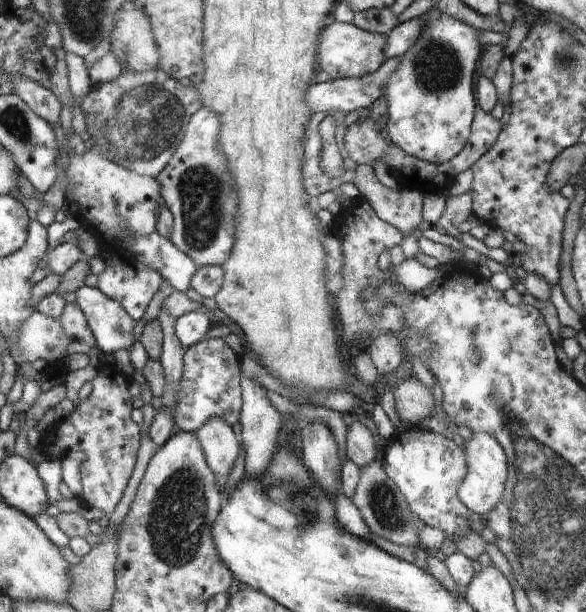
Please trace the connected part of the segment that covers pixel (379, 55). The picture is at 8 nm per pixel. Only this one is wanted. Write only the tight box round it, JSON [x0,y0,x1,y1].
[318,21,387,79]

